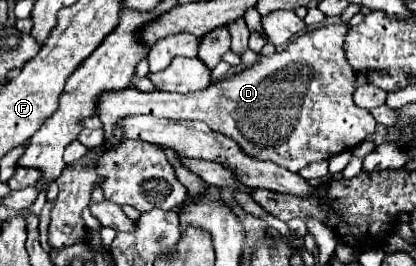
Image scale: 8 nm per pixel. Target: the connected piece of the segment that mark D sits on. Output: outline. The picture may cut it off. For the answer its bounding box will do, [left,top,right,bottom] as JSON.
[97,23,375,171]

